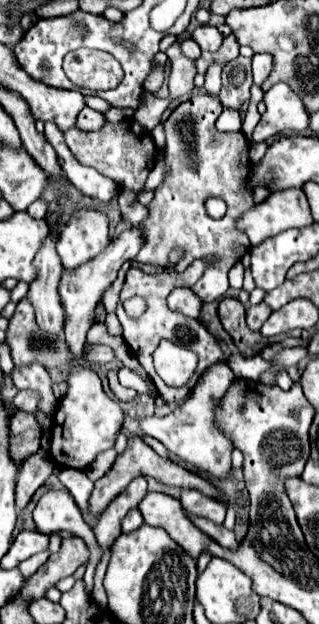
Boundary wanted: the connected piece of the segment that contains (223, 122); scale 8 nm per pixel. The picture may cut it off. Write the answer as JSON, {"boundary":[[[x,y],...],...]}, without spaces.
{"boundary":[[[223,107],[223,111],[216,121],[216,128],[222,132],[240,131],[242,120],[238,110]]]}

